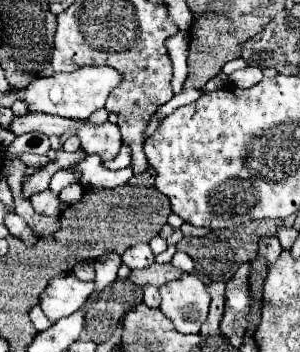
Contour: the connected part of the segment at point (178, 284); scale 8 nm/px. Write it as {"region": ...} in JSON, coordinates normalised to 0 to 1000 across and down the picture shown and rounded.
{"region":[[[607,778],[593,795],[533,813],[533,881],[607,949],[660,949],[693,898],[700,835],[653,778]]]}

